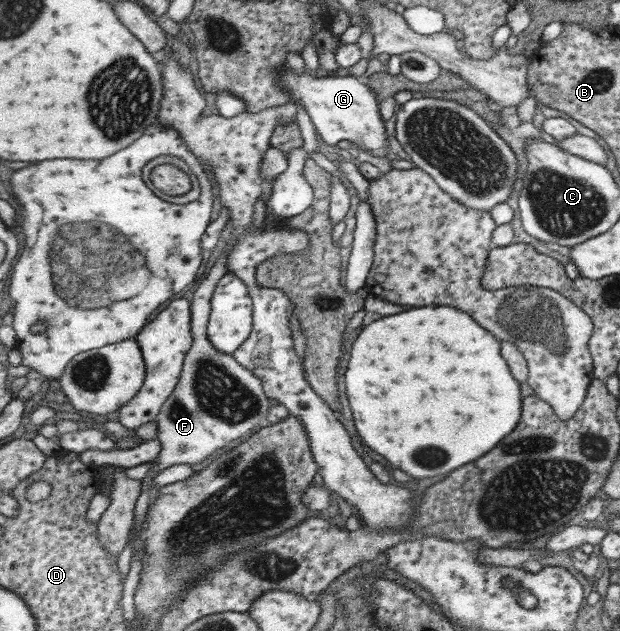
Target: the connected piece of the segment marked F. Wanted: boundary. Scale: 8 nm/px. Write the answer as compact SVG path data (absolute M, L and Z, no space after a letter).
M222 252L216 264L210 269L207 276L200 282L192 298L193 312L193 336L194 343L192 349L185 357L185 368L182 371L181 379L173 395L168 402L161 407L159 413L157 438L162 442L162 451L153 462L153 466L143 478L142 493L136 501L134 509L134 523L131 529L131 537L116 559L120 577L125 579L129 570L129 560L132 553L133 537L139 532L142 522L145 520L147 509L151 504L154 493L150 490L153 479L164 469L173 465L194 465L204 461L206 457L214 455L216 451L228 447L228 443L235 441L239 443L248 440L252 433L260 425L264 426L264 421L269 419L269 411L274 404L265 392L264 385L260 377L252 370L246 369L241 365L232 354L220 351L209 338L209 319L212 309L212 296L216 291L219 281L227 273L227 253Z

